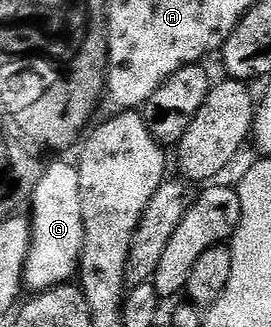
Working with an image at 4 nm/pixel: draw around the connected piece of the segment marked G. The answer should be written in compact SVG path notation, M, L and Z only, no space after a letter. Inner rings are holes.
M51 162L49 166L43 170L42 176L40 177L40 181L36 185L36 189L34 190L32 196L32 204L34 203L34 217L32 216L32 228L33 228L33 239L31 241L30 247L30 255L26 259L26 268L25 268L25 276L24 283L27 288L31 287L31 292L41 293L44 291L51 291L53 287L61 287L63 285L69 284L71 282L70 279L79 274L80 264L82 262L82 246L84 245L84 233L86 230L84 229L84 217L82 216L82 202L80 201L80 177L78 176L78 168L75 166L73 162L70 163L54 163Z

